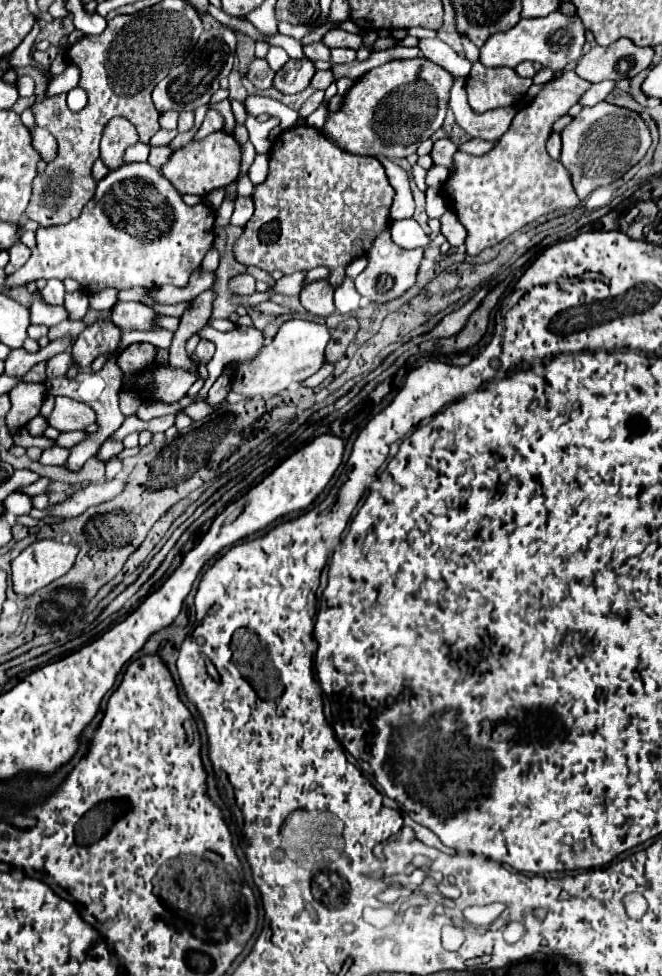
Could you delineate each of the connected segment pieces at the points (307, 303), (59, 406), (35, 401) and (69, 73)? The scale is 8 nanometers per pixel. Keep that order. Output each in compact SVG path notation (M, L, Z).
M315 280L301 290L301 304L315 316L331 316L335 312L333 286L327 280Z
M59 396L55 400L55 408L49 416L49 424L57 428L59 432L71 432L71 430L85 430L87 426L97 422L97 414L91 406Z
M19 382L11 392L11 410L5 416L7 428L17 430L23 428L31 418L35 418L41 410L41 404L47 396L47 388L41 382Z
M75 64L67 66L63 74L51 78L51 82L47 86L47 96L61 94L61 92L69 92L71 88L75 88L79 84L79 76L81 76L81 70Z

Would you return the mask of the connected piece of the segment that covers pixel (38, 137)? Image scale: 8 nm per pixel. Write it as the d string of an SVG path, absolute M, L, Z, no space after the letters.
M39 126L31 128L31 132L33 132L33 146L35 146L37 152L41 154L41 158L43 158L45 162L55 160L55 156L57 156L57 142L53 140L53 136L51 136L47 130L39 128Z

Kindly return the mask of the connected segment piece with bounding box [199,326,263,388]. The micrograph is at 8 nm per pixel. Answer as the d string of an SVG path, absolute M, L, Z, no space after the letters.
M205 326L199 332L199 336L215 342L215 346L217 346L213 360L207 364L207 370L209 370L209 378L205 382L207 388L211 388L211 384L219 378L225 364L229 364L229 362L249 362L263 348L263 332L259 332L257 328L239 326L233 332L217 332L215 328Z

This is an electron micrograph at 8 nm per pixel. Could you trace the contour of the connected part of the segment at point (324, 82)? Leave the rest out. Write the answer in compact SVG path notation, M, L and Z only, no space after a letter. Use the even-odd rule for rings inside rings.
M331 70L315 72L315 76L311 78L311 86L313 86L315 90L325 90L331 82L333 82L333 74L331 74Z

